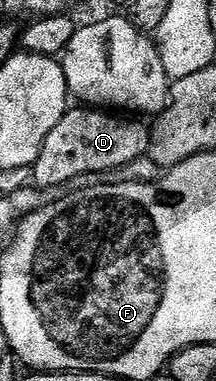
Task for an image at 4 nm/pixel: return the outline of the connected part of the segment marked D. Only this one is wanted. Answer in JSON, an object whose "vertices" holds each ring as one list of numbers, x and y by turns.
{"vertices":[[98,107,68,108,61,123,49,131,41,147,41,155,35,160,34,184,43,189,55,189,74,177,83,177,86,173,107,173,137,160,141,155,143,157,150,147,152,130,139,121,142,120,116,115]]}

